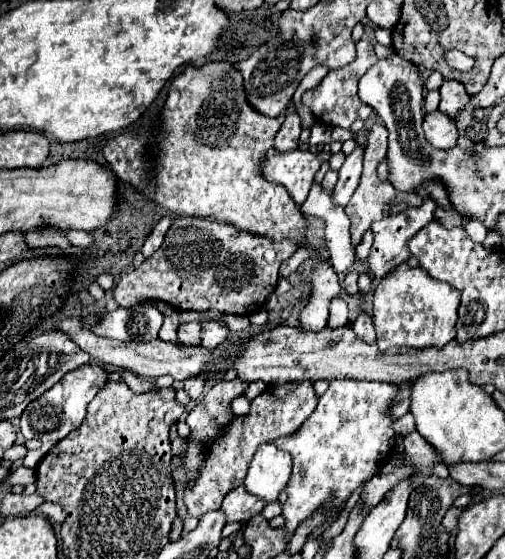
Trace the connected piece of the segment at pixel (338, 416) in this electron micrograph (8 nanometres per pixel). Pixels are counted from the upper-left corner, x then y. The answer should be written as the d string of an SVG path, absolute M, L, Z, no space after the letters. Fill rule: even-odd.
M333 379L329 383L329 389L319 397L317 409L305 419L305 423L291 435L279 437L273 443L287 451L293 459L293 473L287 485L287 501L283 505L283 517L285 517L285 531L293 535L297 527L309 519L319 509L325 513L325 521L309 533L307 541L317 539L323 531L327 531L335 521L343 505L349 501L351 493L359 489L365 481L369 481L373 475L377 475L385 463L387 457L393 455L393 417L391 417L391 401L395 399L399 387L395 383L375 383L375 381L355 381L355 379Z

